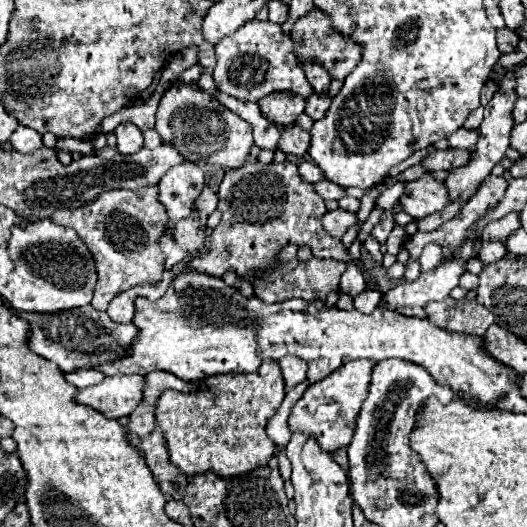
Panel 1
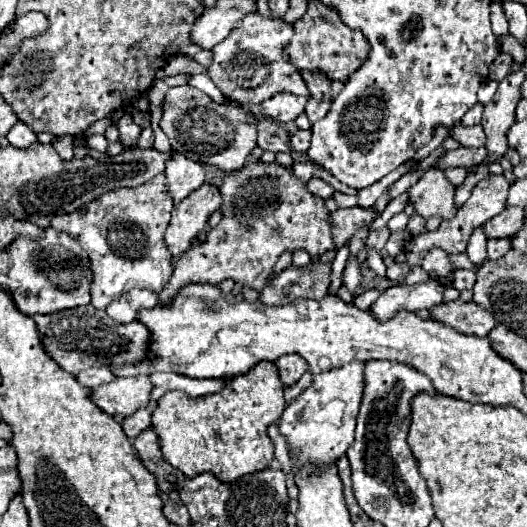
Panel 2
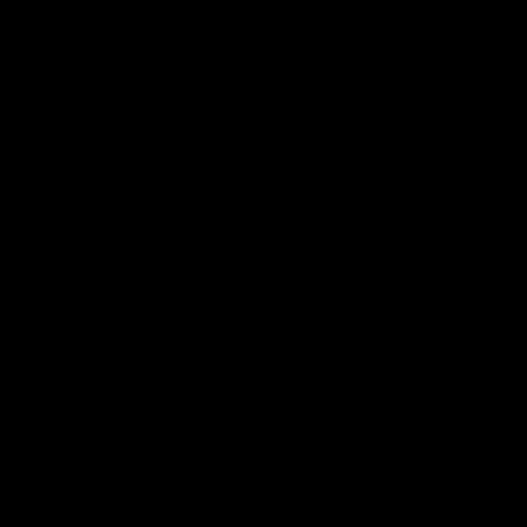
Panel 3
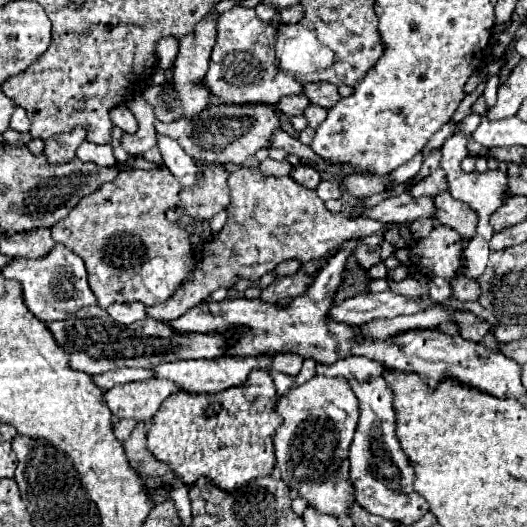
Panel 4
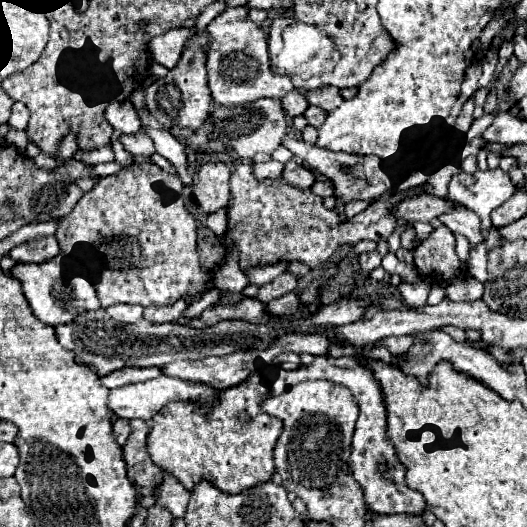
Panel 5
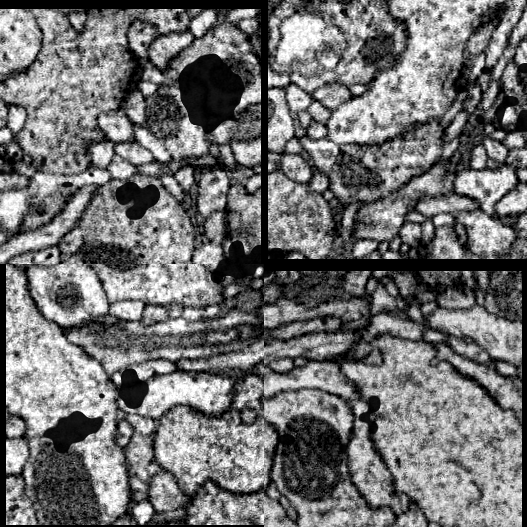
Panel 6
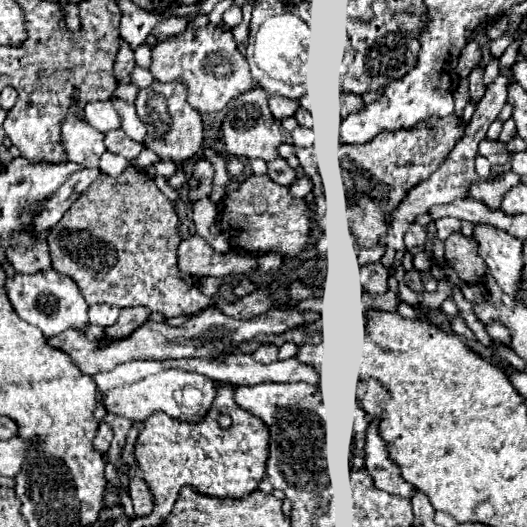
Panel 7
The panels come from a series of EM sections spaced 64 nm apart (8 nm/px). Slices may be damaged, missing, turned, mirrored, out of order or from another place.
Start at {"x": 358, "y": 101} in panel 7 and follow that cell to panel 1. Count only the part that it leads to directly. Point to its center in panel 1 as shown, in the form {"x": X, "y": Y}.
{"x": 317, "y": 76}

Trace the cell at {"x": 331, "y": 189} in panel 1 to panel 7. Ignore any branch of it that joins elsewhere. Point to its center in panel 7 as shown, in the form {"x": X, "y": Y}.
{"x": 279, "y": 171}

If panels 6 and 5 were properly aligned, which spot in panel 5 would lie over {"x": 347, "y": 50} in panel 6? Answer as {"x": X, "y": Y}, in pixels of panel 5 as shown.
{"x": 343, "y": 55}

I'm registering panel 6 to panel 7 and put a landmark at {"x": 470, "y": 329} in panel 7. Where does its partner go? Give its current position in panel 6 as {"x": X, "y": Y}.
{"x": 446, "y": 336}

